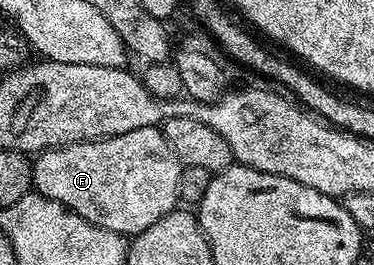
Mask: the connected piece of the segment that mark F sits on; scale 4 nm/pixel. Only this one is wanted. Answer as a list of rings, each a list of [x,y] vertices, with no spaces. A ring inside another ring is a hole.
[[[141,127],[103,141],[46,149],[33,161],[33,189],[105,231],[134,235],[180,204],[179,176],[183,171],[184,166],[171,150],[162,128]]]

